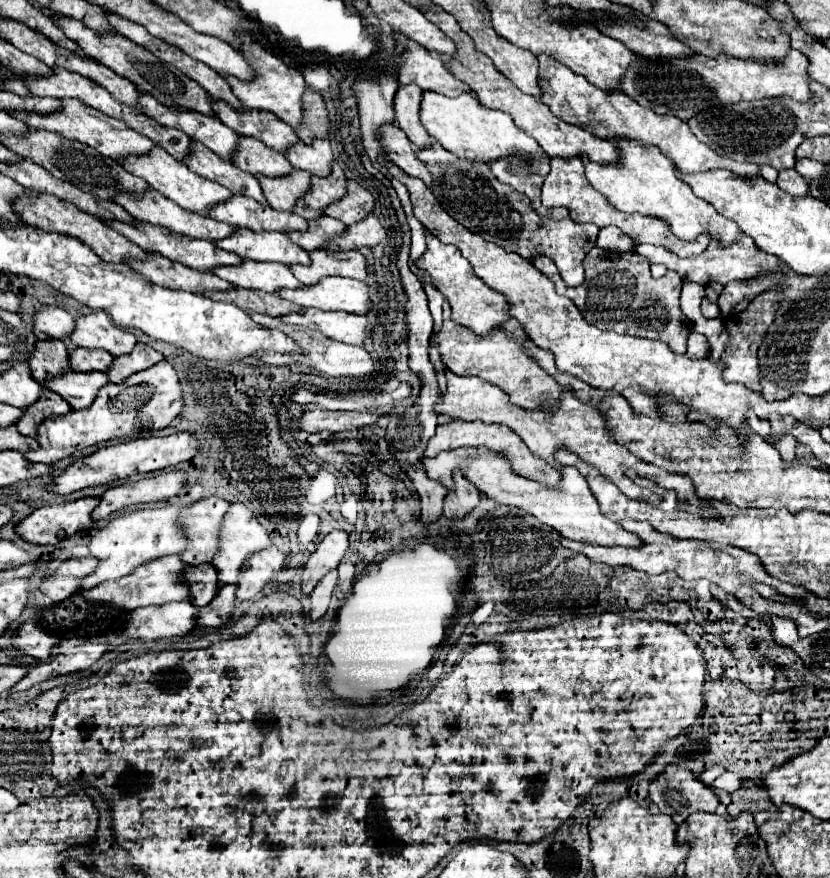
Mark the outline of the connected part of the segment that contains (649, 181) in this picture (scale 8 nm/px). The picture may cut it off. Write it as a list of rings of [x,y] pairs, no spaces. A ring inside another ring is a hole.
[[[618,139],[618,149],[622,161],[620,165],[612,167],[590,163],[588,159],[582,157],[588,181],[592,183],[594,189],[606,195],[606,199],[616,209],[624,213],[640,213],[664,219],[670,231],[684,241],[692,241],[698,235],[702,235],[702,231],[706,231],[712,239],[720,239],[722,245],[736,243],[738,235],[742,233],[736,227],[736,223],[722,217],[708,201],[696,197],[694,191],[676,177],[674,163],[668,157],[664,157],[656,147],[642,147],[640,143],[628,143],[626,139]]]

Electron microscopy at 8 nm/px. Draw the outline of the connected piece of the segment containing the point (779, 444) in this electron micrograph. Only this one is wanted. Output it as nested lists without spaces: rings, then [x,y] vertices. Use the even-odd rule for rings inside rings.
[[[784,435],[782,439],[778,439],[778,441],[770,441],[778,451],[780,451],[780,455],[782,455],[782,459],[784,459],[784,467],[790,467],[790,461],[796,457],[796,445],[798,445],[798,441],[792,437],[792,435]]]

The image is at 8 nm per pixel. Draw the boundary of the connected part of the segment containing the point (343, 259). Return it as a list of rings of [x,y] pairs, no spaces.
[[[320,249],[320,251],[312,251],[310,259],[312,259],[312,265],[308,267],[302,267],[302,265],[290,267],[296,279],[300,279],[304,285],[318,283],[318,279],[336,277],[336,275],[360,279],[360,281],[368,277],[368,263],[360,251],[334,253],[334,251]]]

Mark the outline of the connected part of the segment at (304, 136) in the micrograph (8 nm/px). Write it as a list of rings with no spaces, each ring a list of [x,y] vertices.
[[[304,93],[304,123],[296,129],[296,133],[306,145],[314,139],[326,139],[330,135],[330,119],[320,93]]]

